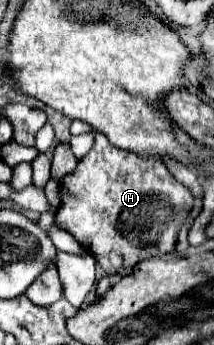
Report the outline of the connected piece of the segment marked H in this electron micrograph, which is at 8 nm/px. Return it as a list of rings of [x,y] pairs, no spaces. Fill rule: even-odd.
[[[96,133],[94,149],[80,159],[76,173],[66,175],[60,183],[60,197],[62,205],[58,207],[56,223],[70,231],[78,239],[78,243],[96,257],[96,261],[108,275],[122,277],[130,275],[138,261],[148,259],[150,255],[158,255],[152,253],[154,249],[158,249],[160,255],[172,253],[178,243],[180,227],[186,223],[194,207],[194,199],[188,187],[176,181],[162,161],[158,161],[156,157],[138,157],[136,153],[118,149],[110,145],[110,141],[106,141],[106,135],[102,133]]]

